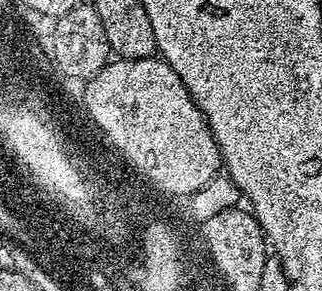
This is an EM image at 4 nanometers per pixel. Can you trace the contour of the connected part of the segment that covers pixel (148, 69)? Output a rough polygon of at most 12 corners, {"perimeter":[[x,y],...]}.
{"perimeter":[[156,56],[111,60],[86,117],[165,192],[220,173],[181,76]]}

